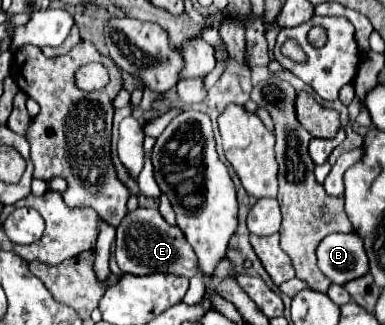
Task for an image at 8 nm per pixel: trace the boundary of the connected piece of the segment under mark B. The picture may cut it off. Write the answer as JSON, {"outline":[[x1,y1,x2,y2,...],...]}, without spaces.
{"outline":[[328,234,316,248,318,268,334,284,346,284,368,272,368,258,358,234]]}

